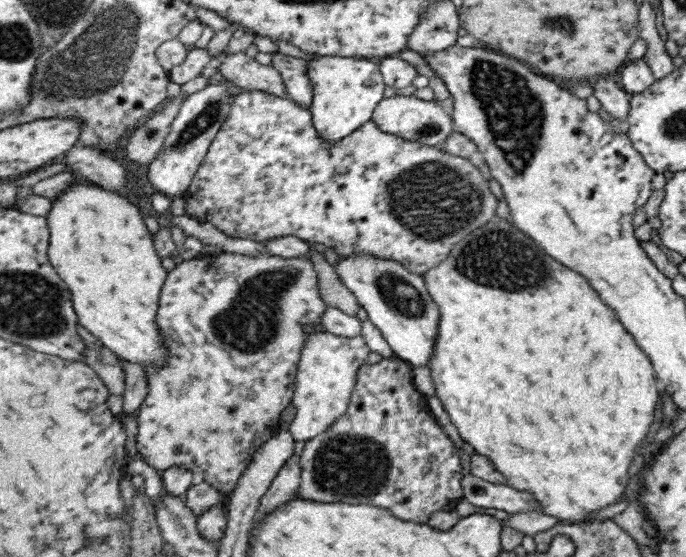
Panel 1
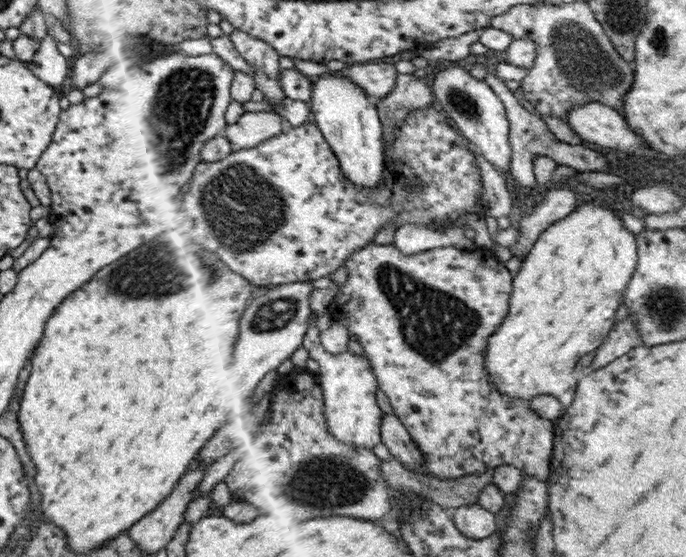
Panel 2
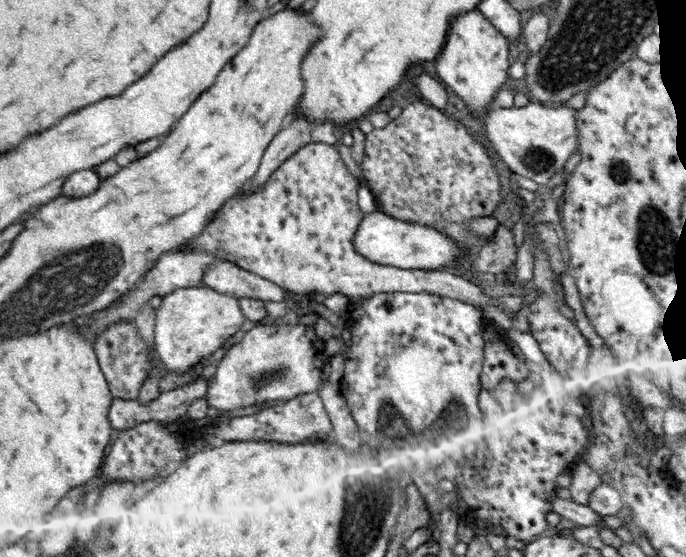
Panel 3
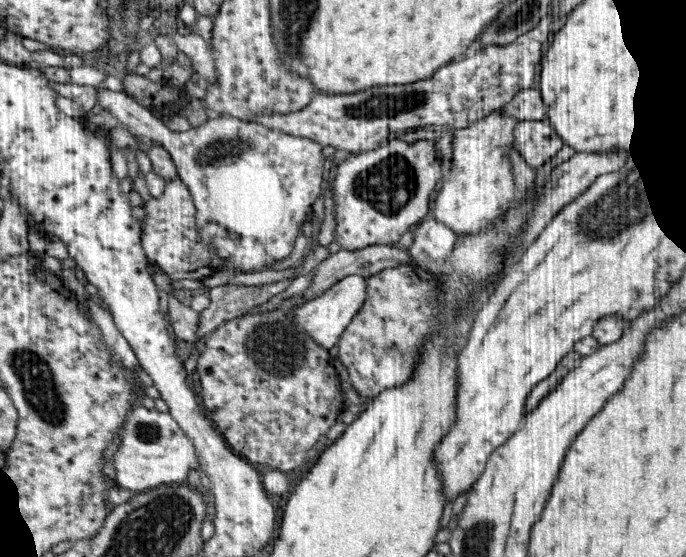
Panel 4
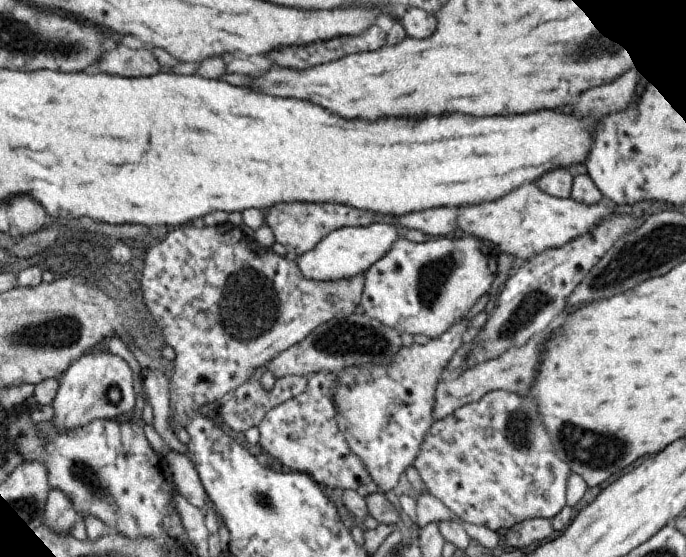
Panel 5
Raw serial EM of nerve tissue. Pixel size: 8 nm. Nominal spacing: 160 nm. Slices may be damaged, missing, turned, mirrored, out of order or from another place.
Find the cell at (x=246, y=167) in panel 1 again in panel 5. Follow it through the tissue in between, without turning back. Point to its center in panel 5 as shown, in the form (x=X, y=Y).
(x=385, y=414)

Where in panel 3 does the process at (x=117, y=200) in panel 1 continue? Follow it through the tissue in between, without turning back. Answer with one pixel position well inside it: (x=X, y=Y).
(x=75, y=257)

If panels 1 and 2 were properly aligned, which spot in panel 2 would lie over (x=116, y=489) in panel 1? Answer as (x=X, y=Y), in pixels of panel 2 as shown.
(x=571, y=493)

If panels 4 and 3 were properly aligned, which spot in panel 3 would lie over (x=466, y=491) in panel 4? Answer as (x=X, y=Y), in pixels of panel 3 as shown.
(x=255, y=48)

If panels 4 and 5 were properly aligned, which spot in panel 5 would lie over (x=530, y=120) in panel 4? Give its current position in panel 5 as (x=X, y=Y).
(x=570, y=187)

